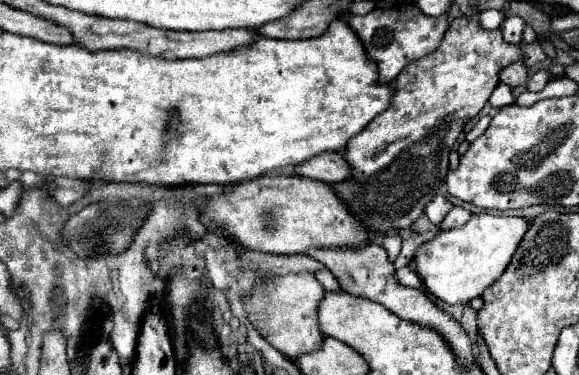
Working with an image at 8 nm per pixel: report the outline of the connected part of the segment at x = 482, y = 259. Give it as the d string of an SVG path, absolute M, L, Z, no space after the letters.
M481 213L473 215L461 229L439 231L431 241L421 245L413 259L413 269L429 289L441 301L469 303L473 297L481 297L487 287L491 287L511 263L515 251L519 249L523 235L529 229L529 221L523 217L503 217Z

